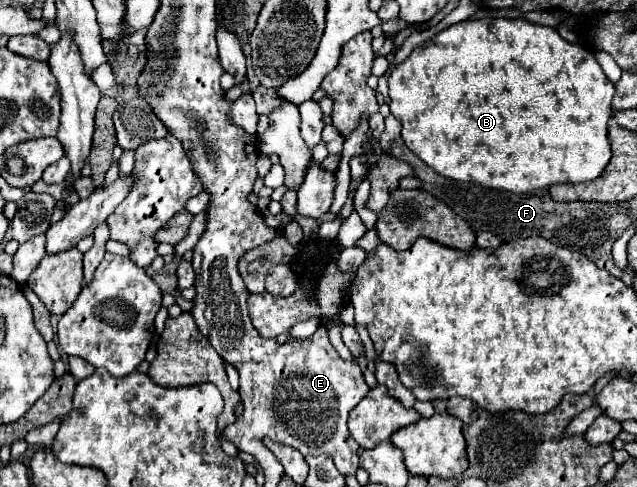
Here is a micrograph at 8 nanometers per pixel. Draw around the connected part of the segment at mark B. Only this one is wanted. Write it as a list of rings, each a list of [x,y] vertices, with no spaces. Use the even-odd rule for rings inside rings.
[[[488,17],[476,21],[460,21],[440,31],[432,39],[432,43],[414,49],[410,57],[392,71],[388,79],[388,87],[390,87],[390,111],[402,123],[404,143],[436,173],[454,181],[480,183],[484,187],[512,191],[512,193],[528,193],[556,183],[594,181],[596,177],[602,175],[604,167],[612,159],[612,151],[608,143],[608,121],[612,117],[612,97],[616,93],[616,85],[604,75],[592,51],[588,51],[582,45],[568,43],[558,35],[556,29],[546,25],[536,25],[526,19],[488,19]]]

